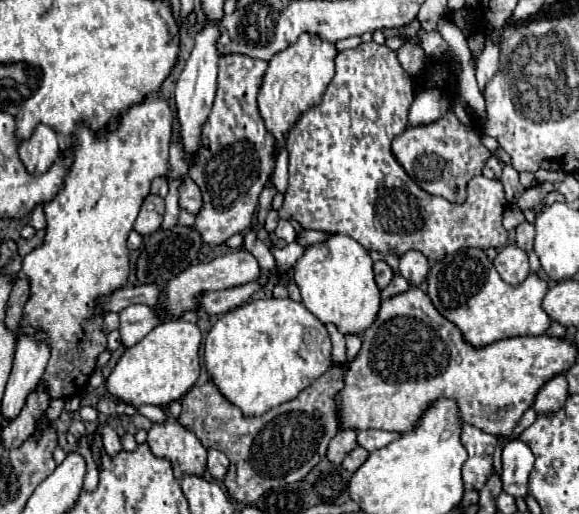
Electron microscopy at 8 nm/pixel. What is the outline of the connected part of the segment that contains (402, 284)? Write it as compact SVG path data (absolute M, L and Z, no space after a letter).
M395 275L395 277L393 277L393 281L389 283L389 287L381 291L381 297L383 297L383 299L387 299L387 297L393 297L393 295L399 295L399 293L407 291L409 287L411 287L411 283L409 283L405 277Z

